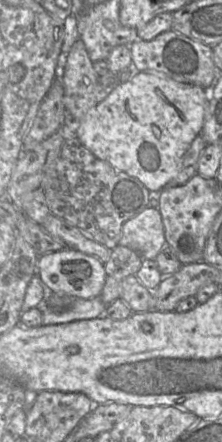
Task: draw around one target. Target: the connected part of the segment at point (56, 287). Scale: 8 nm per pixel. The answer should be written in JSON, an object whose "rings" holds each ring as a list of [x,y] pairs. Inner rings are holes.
{"rings":[[[69,248],[42,255],[37,262],[37,270],[43,284],[49,290],[76,299],[100,297],[106,280],[104,263],[93,256]]]}

